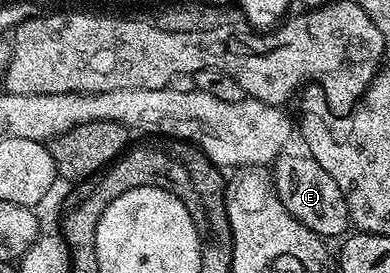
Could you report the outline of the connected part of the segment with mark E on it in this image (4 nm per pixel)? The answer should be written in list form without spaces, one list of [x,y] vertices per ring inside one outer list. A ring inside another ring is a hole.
[[[309,154],[303,156],[280,155],[273,164],[273,183],[277,198],[309,230],[313,230],[317,235],[330,238],[330,236],[339,236],[343,238],[348,235],[352,227],[349,218],[349,210],[345,198],[341,194],[341,186],[333,182],[333,178]]]

